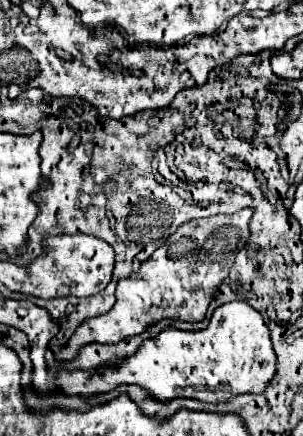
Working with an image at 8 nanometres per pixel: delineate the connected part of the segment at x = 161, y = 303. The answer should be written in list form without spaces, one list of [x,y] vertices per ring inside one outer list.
[[[243,208],[235,214],[215,214],[181,224],[169,242],[157,248],[153,256],[141,264],[137,274],[119,280],[121,288],[117,288],[115,306],[107,314],[91,318],[79,326],[57,358],[75,358],[77,350],[87,342],[119,342],[127,336],[141,334],[149,324],[161,318],[181,318],[189,322],[203,320],[215,288],[229,276],[235,254],[249,240],[249,220],[253,212],[253,208]]]

